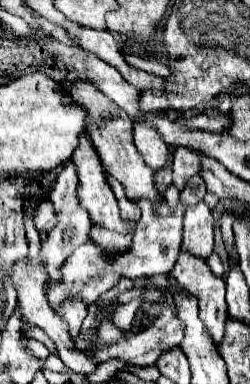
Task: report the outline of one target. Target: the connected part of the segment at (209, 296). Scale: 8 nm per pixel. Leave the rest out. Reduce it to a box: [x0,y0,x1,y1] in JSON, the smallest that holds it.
[172,250,226,344]

